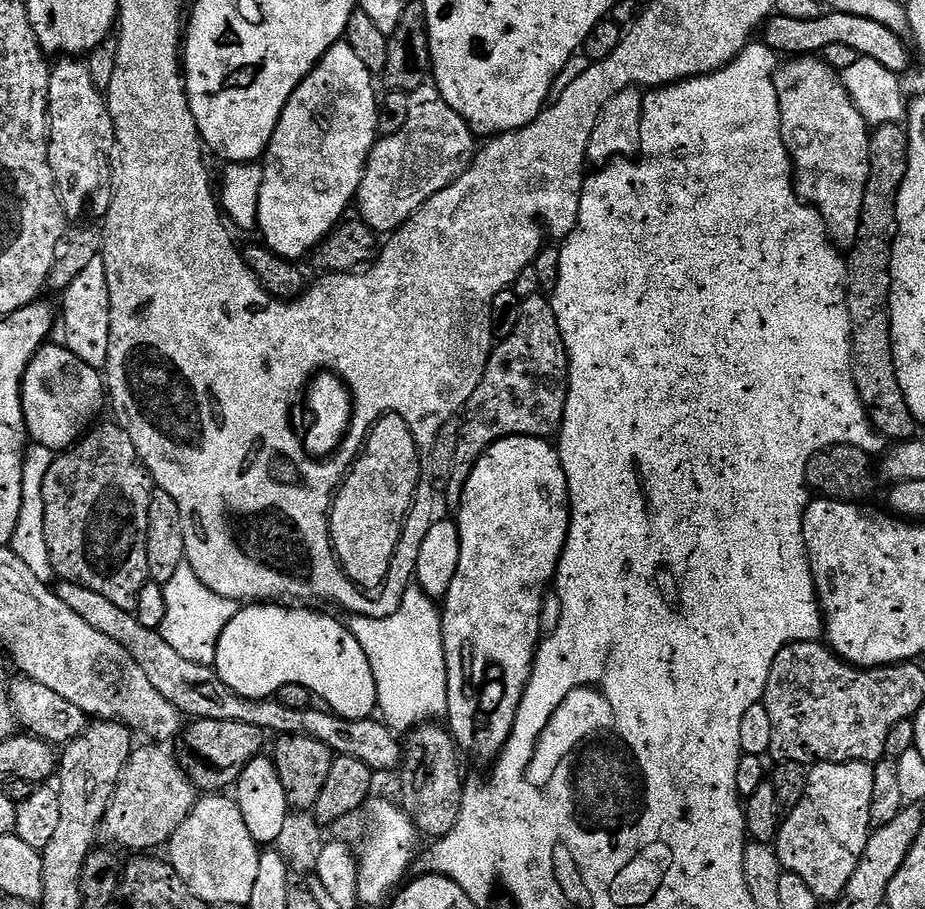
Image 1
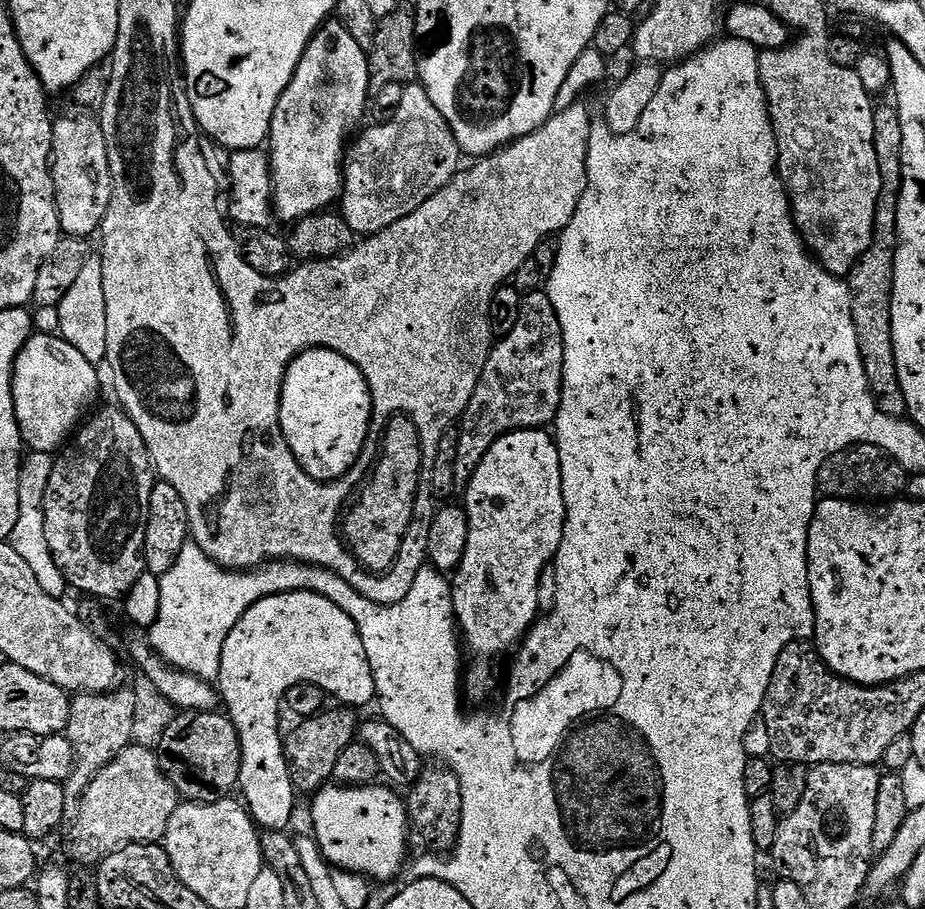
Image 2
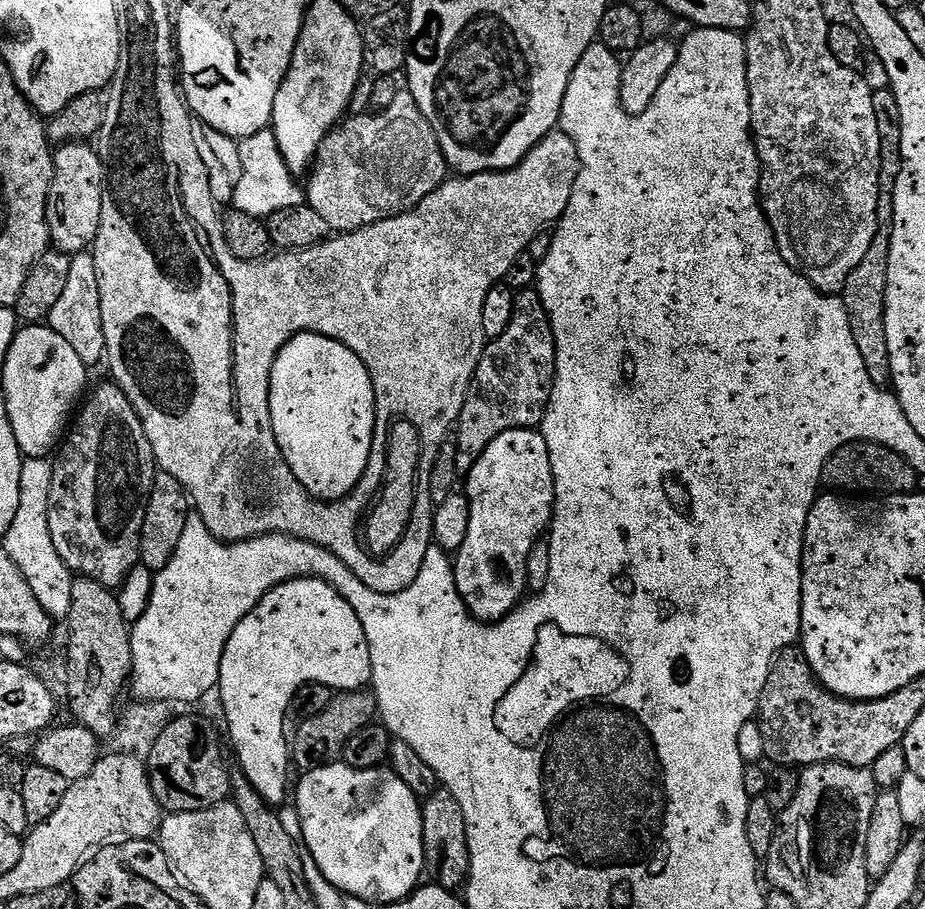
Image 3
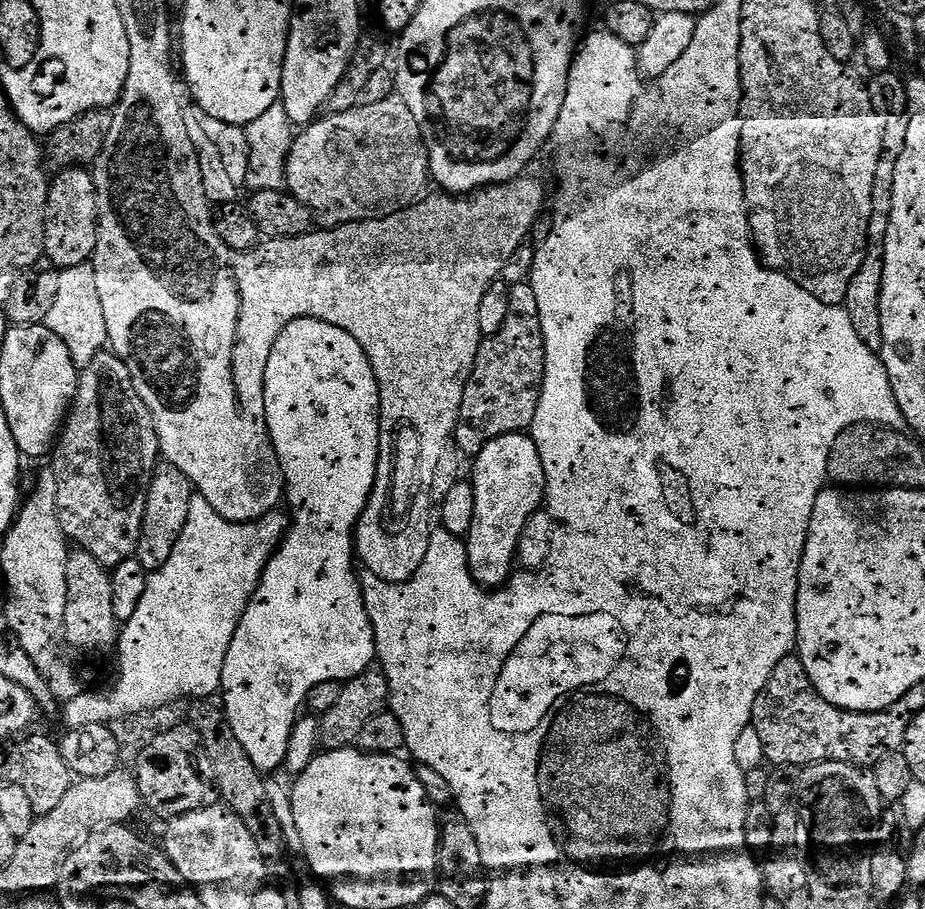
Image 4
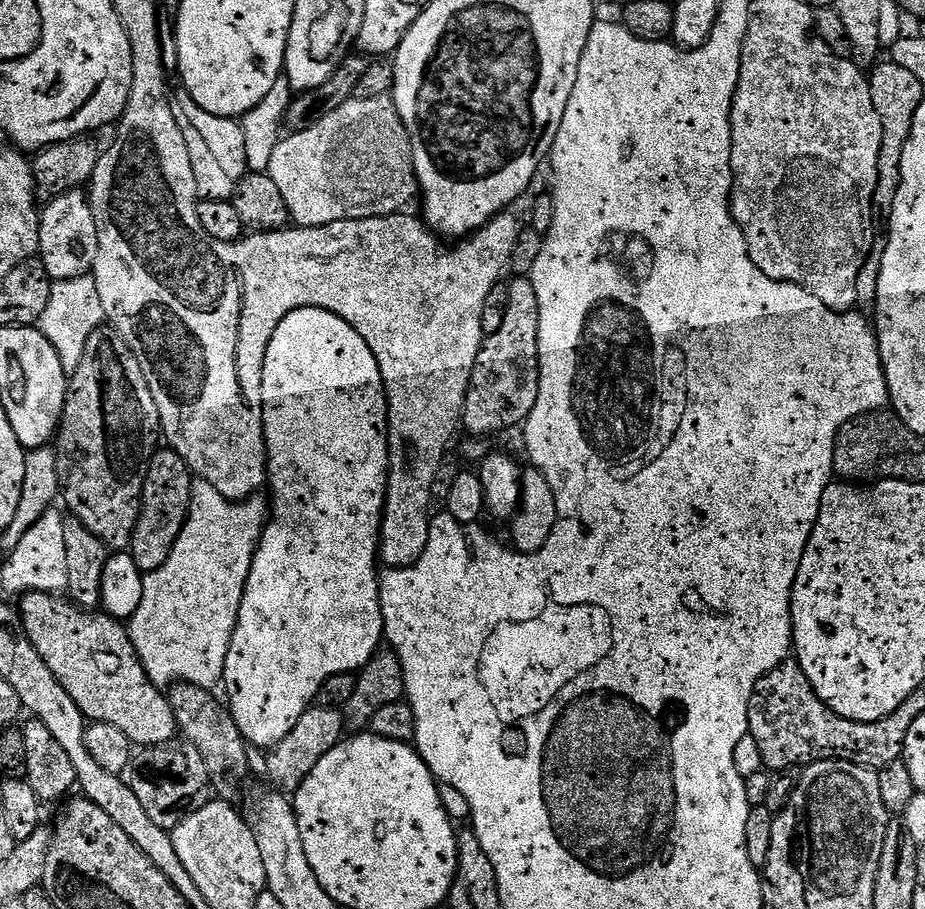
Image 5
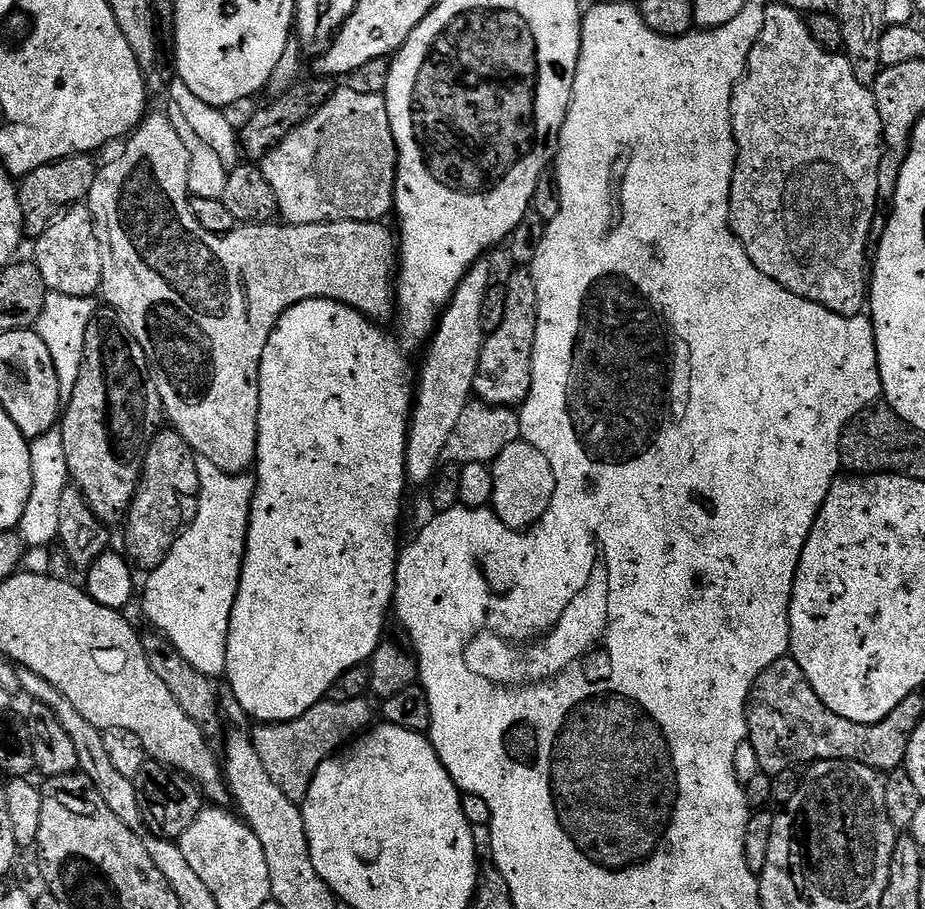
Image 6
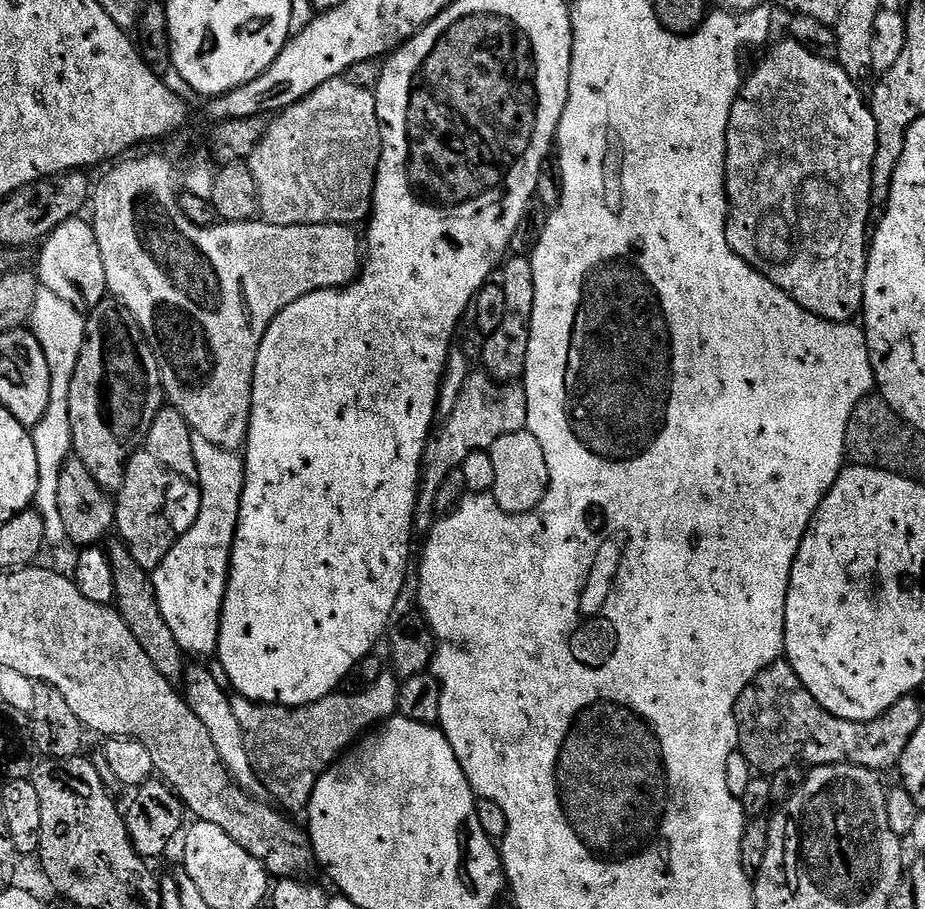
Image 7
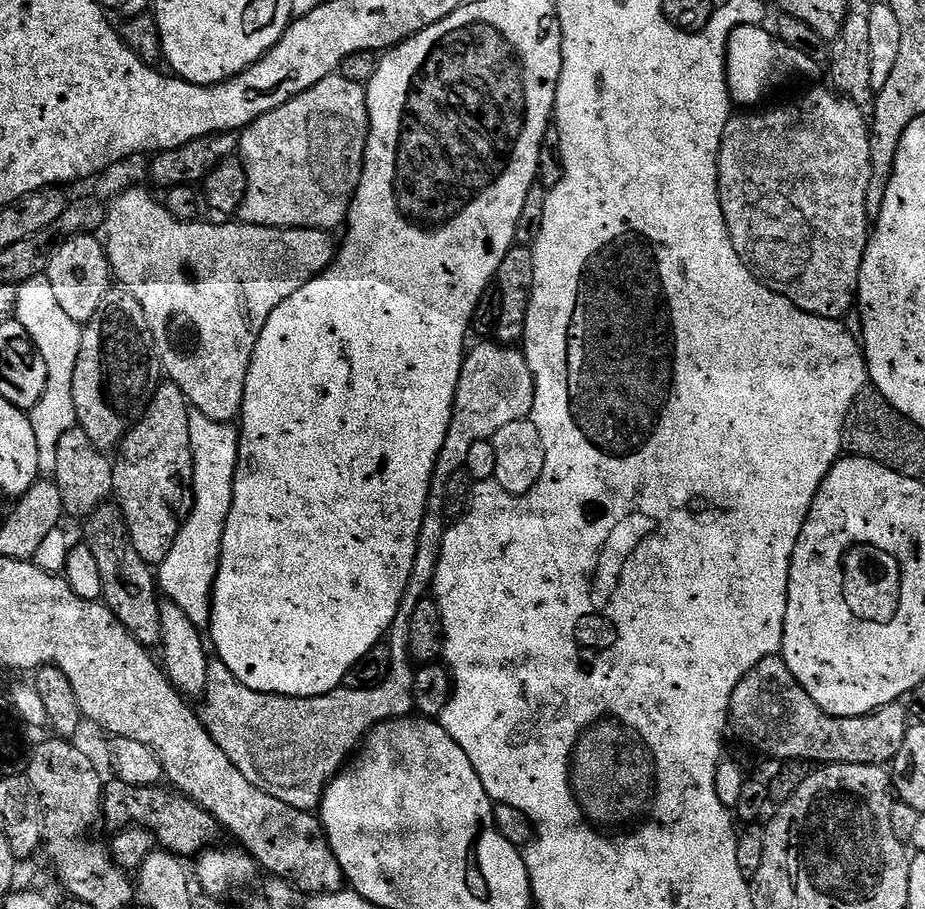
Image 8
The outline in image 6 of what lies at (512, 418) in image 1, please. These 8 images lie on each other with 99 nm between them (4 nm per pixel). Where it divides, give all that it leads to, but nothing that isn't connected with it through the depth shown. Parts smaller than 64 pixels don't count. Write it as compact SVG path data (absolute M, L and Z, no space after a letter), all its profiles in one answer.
M517 267L514 271L504 284L506 314L502 317L502 326L487 333L472 387L479 403L492 404L495 408L515 409L523 405L532 389L532 359L538 330L538 286L527 267Z

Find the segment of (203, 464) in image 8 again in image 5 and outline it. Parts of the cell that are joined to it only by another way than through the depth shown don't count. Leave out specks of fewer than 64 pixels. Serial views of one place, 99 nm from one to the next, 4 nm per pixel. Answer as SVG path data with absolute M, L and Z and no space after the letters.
M193 479L188 521L184 523L178 542L174 542L174 550L170 550L170 558L166 558L161 568L145 575L142 606L138 606L130 621L134 650L150 682L157 688L164 690L179 682L212 690L215 684L223 681L226 654L238 622L238 610L242 606L256 547L260 544L269 515L267 495L257 494L239 502L227 500L214 490L210 482Z

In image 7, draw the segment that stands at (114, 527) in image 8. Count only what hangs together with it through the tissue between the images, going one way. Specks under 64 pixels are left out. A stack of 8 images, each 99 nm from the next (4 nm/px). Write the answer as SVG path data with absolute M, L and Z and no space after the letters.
M113 539L112 545L107 545L106 551L110 558L110 566L114 570L114 588L116 599L114 607L120 617L130 626L130 634L138 638L138 646L146 650L146 658L154 662L154 670L162 674L167 680L180 682L184 679L186 671L186 653L180 649L174 638L174 630L166 626L166 618L162 618L162 610L158 606L156 591L152 585L152 578L149 572L138 562L134 562L134 554L130 554L127 544L123 540Z

